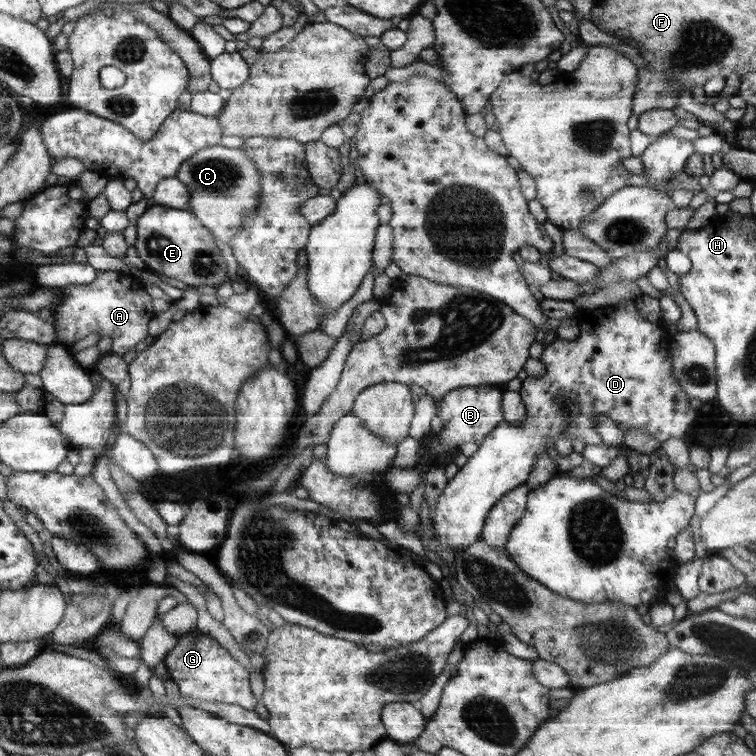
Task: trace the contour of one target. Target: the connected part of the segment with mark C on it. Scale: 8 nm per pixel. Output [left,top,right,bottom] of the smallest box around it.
[175,144,261,242]

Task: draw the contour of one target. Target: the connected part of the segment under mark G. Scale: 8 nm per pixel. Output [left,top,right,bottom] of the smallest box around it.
[164,630,256,711]

